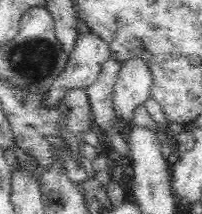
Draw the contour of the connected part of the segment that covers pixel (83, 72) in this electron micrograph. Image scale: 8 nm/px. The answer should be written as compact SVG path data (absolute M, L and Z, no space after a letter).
M93 33L77 37L65 70L46 91L44 106L53 106L71 89L88 89L98 80L103 63L110 57L107 41Z

